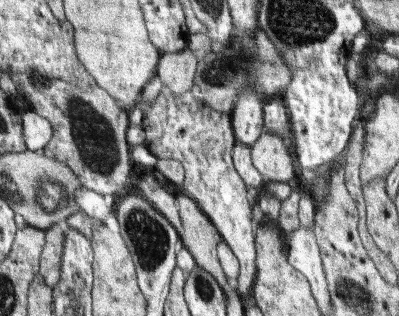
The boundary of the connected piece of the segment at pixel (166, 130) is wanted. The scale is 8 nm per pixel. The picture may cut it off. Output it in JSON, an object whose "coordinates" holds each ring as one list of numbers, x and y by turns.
{"coordinates":[[162,86,157,98,151,103,142,103,145,110,142,127,145,130,145,145,157,158,175,158,183,165,185,194,204,210,220,237,230,246,240,262,240,271,234,281,239,295,245,299,252,294,255,284,255,236,251,204,247,198,245,181,235,167,232,152,235,149,235,131,230,114,213,110,206,102,197,100,191,91,176,95,167,86]]}

